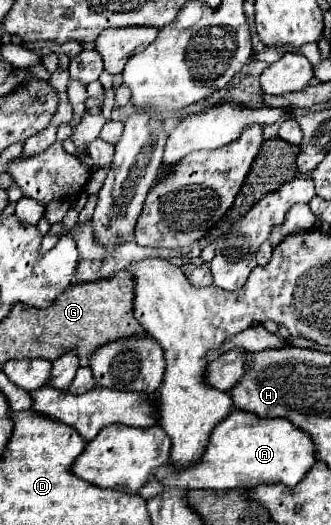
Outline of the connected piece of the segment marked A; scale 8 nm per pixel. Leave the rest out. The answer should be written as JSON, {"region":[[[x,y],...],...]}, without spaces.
{"region":[[[231,411],[209,435],[199,463],[187,469],[173,469],[167,461],[153,475],[165,487],[179,489],[251,489],[263,483],[283,483],[293,487],[313,467],[313,441],[293,423],[283,419],[261,419],[247,411]]]}

